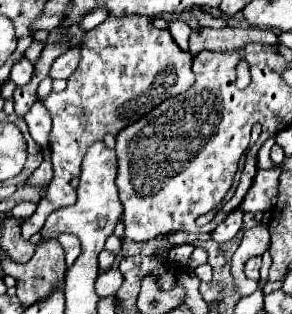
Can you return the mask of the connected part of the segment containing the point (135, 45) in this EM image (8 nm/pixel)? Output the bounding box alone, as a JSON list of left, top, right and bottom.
[21,16,195,240]

